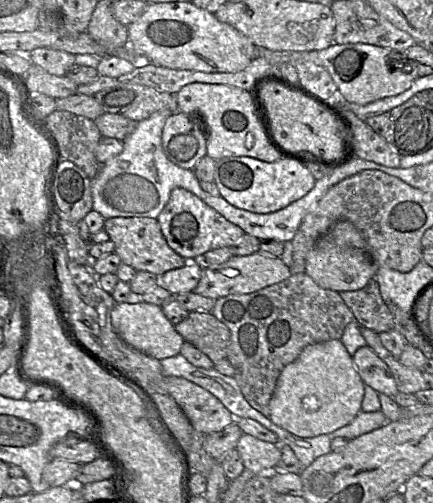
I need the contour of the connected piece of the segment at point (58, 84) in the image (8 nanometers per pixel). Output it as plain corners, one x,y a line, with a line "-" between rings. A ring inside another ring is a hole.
31,65
26,81
33,94
45,94
54,99
75,95
78,90
78,85
66,75
51,75
37,65

